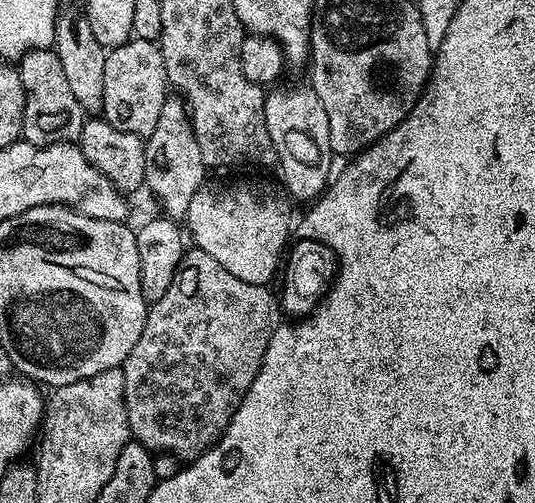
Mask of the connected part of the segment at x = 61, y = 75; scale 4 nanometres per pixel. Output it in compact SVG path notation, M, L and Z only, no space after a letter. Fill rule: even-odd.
M39 48L35 52L27 52L22 60L18 61L19 77L25 90L25 114L23 115L22 139L29 144L36 144L44 148L50 144L69 144L78 141L85 113L77 102L69 81L65 79L65 69L61 67L61 58L51 48Z

